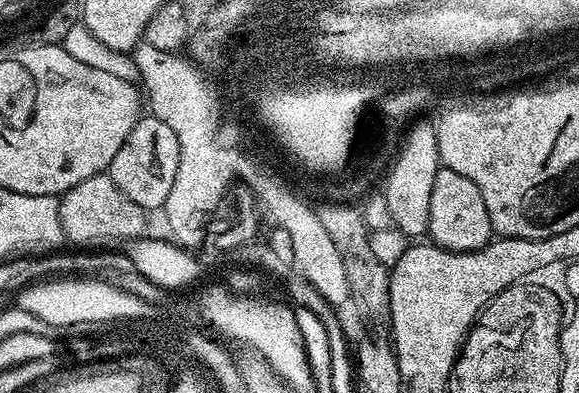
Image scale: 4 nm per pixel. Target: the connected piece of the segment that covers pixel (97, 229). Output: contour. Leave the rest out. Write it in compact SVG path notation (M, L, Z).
M106 173L86 177L86 181L74 185L59 196L59 201L64 238L69 244L77 243L77 248L108 249L113 245L127 244L129 239L139 239L145 234L144 226L147 225L149 216L144 208L134 205L128 191L114 185Z

